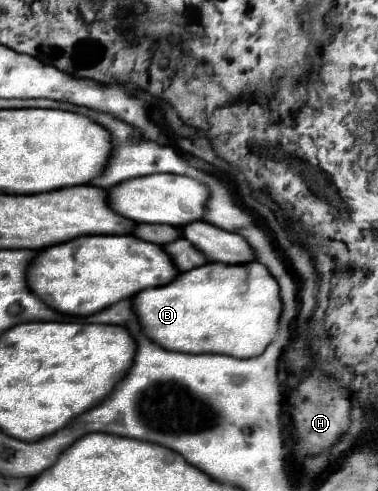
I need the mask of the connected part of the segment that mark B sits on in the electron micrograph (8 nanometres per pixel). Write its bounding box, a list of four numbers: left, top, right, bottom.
[131,261,281,357]

